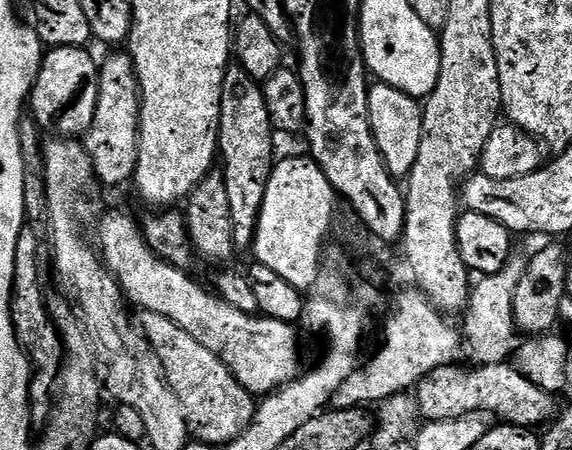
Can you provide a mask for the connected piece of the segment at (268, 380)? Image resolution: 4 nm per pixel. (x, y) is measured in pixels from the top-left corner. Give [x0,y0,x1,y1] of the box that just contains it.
[98,213,300,397]

